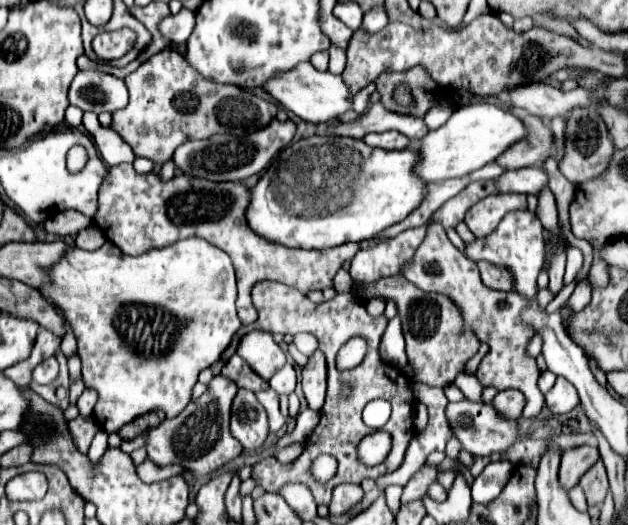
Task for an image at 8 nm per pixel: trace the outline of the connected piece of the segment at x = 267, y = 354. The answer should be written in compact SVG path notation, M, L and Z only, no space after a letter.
M268 332L246 334L238 344L238 356L264 380L270 380L286 364L286 354Z

